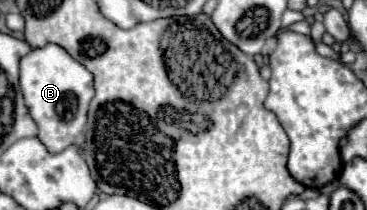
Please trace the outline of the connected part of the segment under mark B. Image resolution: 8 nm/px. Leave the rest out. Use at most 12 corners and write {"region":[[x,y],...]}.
{"region":[[55,43],[21,57],[51,153],[83,147],[93,75]]}

